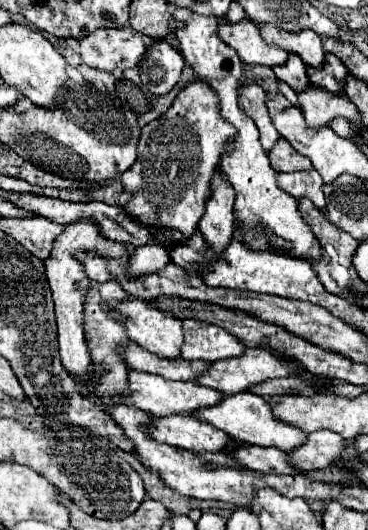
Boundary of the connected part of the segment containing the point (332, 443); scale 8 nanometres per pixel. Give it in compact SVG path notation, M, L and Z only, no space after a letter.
M314 431L308 435L304 447L288 453L288 463L298 471L316 471L334 465L344 449L344 439L334 431Z

